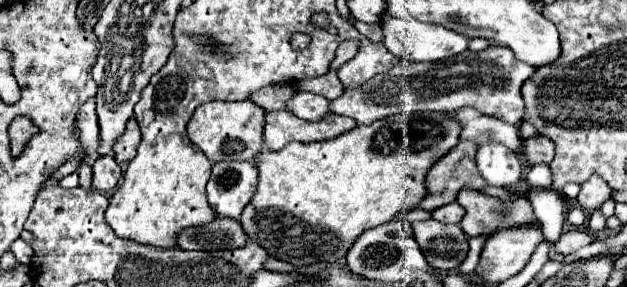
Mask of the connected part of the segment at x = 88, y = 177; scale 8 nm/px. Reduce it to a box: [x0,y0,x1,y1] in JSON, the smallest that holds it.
[78,165,92,191]

